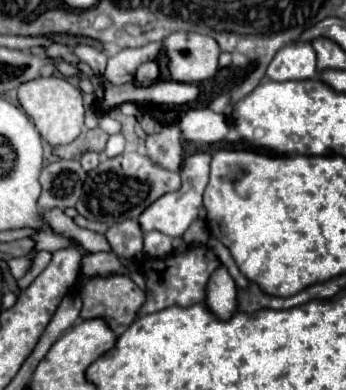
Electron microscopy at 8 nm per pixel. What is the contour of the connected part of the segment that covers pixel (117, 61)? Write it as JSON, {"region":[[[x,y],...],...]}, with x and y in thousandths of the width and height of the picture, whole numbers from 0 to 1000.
{"region":[[[439,108],[428,118],[410,118],[410,123],[364,123],[364,128],[347,128],[341,138],[318,144],[312,149],[312,169],[306,169],[306,205],[318,215],[370,215],[387,190],[393,190],[393,174],[422,159],[422,154],[439,154],[457,144],[462,133],[462,113],[457,108]]]}

